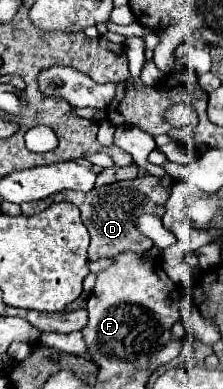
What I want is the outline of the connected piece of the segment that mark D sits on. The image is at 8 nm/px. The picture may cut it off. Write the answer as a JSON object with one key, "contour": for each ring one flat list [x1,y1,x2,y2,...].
{"contour":[[141,175,133,181,121,181,113,185,103,185,99,189,91,189,87,193,81,191,59,191,47,199,33,201,33,203,23,203,21,213,23,215,35,215,39,213,39,205,51,205,53,201,69,201,79,207,81,219,87,225,91,233,91,243,89,243,89,259,101,259,101,257,115,257,123,251,149,251,153,247,151,239,143,237,135,229,135,221,139,215,153,213,153,215,163,215,165,213,165,201,171,191,171,179,169,177,153,177,153,175]]}

